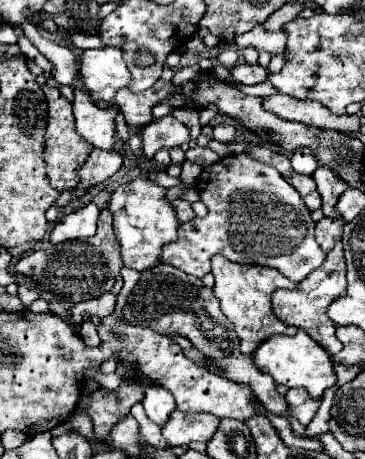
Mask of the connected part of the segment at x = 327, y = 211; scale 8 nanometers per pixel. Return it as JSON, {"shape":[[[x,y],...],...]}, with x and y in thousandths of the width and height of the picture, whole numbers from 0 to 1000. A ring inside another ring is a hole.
{"shape":[[[868,362],[868,370],[858,375],[858,392],[863,392],[863,401],[868,401],[868,414],[874,414],[879,431],[885,431],[885,449],[879,449],[885,466],[901,471],[901,475],[929,471],[929,466],[912,462],[912,453],[918,453],[923,431],[940,423],[940,414],[956,410],[951,397],[940,397],[940,392],[907,370],[907,362]]]}

